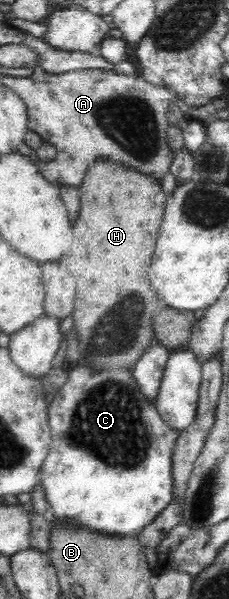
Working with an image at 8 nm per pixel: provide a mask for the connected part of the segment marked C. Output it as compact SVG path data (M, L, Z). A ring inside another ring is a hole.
M88 367L69 369L68 381L54 393L53 400L48 406L48 425L50 425L53 442L40 471L42 473L41 486L49 505L48 515L51 515L51 519L61 524L69 524L69 526L87 528L88 531L95 531L100 535L137 536L144 526L148 526L160 512L164 511L166 506L171 504L173 500L173 446L180 432L173 431L165 424L155 405L139 391L135 378L127 370L110 371L109 369L96 373Z

